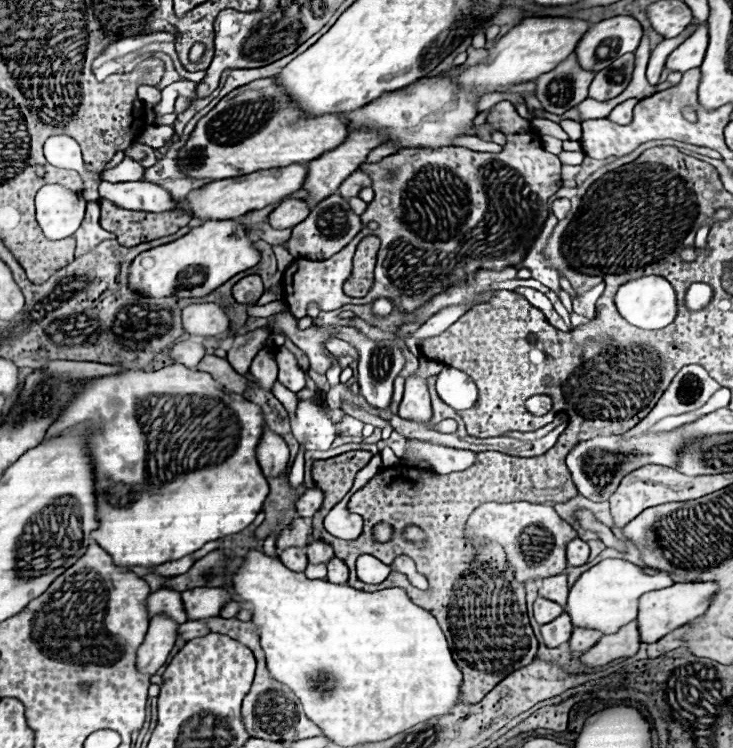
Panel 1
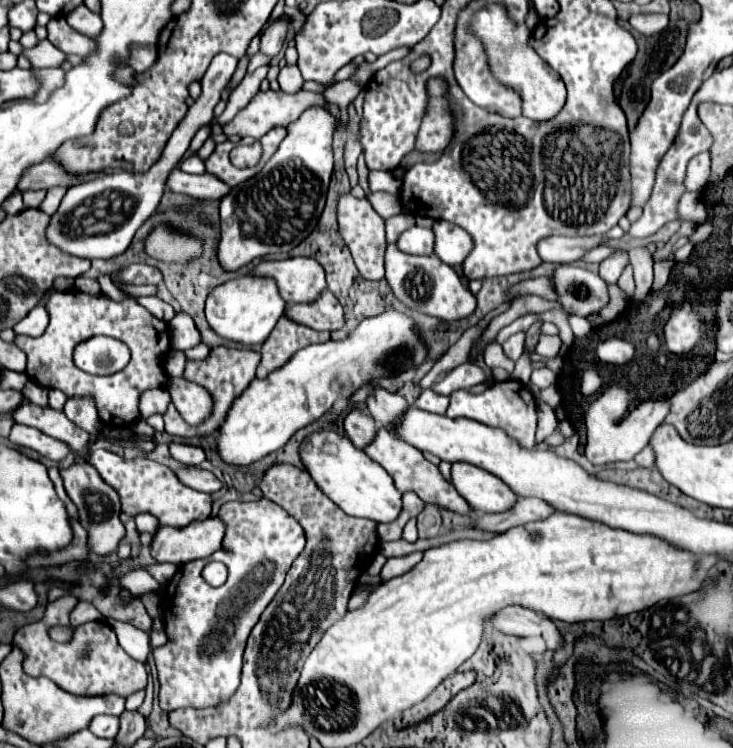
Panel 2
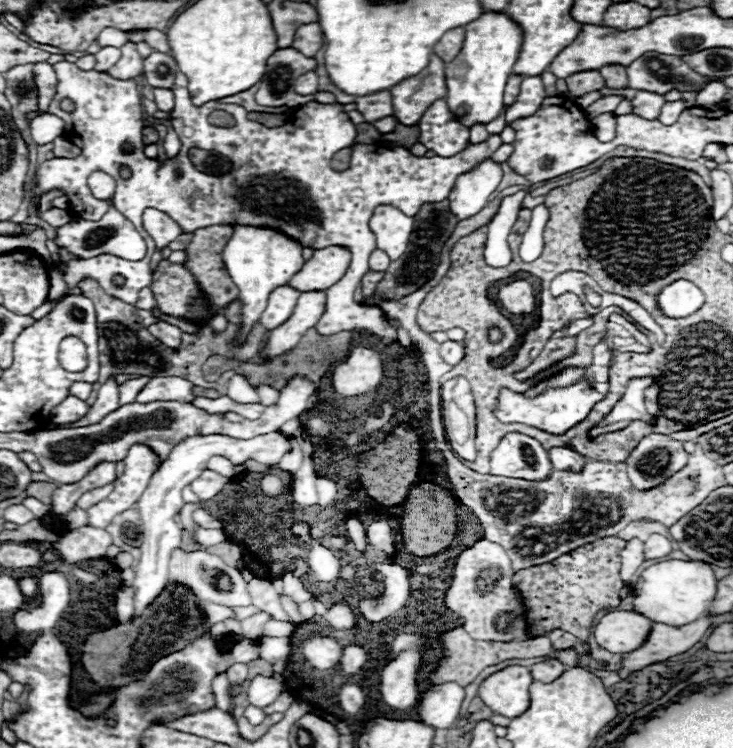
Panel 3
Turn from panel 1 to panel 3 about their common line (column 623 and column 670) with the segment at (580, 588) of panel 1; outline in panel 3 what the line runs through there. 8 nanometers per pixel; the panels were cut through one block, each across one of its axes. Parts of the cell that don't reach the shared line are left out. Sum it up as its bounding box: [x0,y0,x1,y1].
[630,560,716,628]

